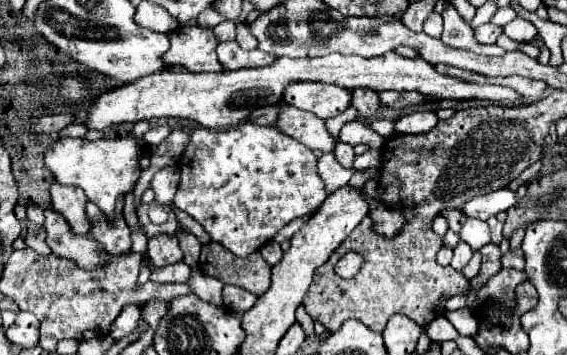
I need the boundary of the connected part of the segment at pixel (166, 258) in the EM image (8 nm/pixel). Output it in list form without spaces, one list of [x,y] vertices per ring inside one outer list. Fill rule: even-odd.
[[[154,235],[148,241],[148,253],[146,253],[152,261],[154,267],[162,267],[162,265],[170,265],[182,259],[182,251],[178,247],[178,239],[176,235]]]

